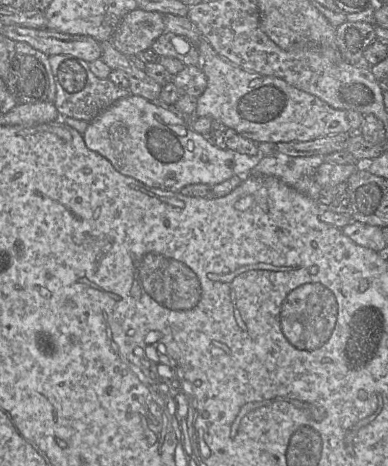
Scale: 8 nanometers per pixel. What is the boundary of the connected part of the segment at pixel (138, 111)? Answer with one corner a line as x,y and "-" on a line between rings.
133,94
119,99
89,122
83,139
90,150
105,157
119,173
152,188
179,192
189,184
214,186
234,175
235,151
222,150
211,144
204,135
190,127
187,118
178,114
171,107
163,107
158,102
151,102

